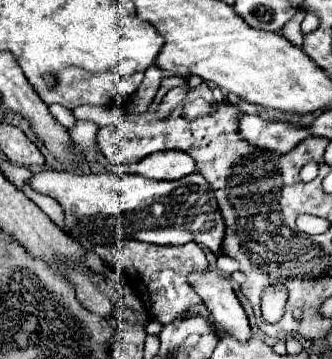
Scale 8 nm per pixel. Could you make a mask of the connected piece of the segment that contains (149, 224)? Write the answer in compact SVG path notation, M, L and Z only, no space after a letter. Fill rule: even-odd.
M40 170L34 172L28 180L30 188L38 194L54 198L64 210L64 232L70 238L110 246L118 238L132 238L148 244L172 244L180 246L186 242L198 242L210 248L214 254L220 254L224 222L214 200L214 192L208 188L208 182L200 174L188 174L186 178L168 182L168 180L148 180L138 174L76 174L66 170Z

